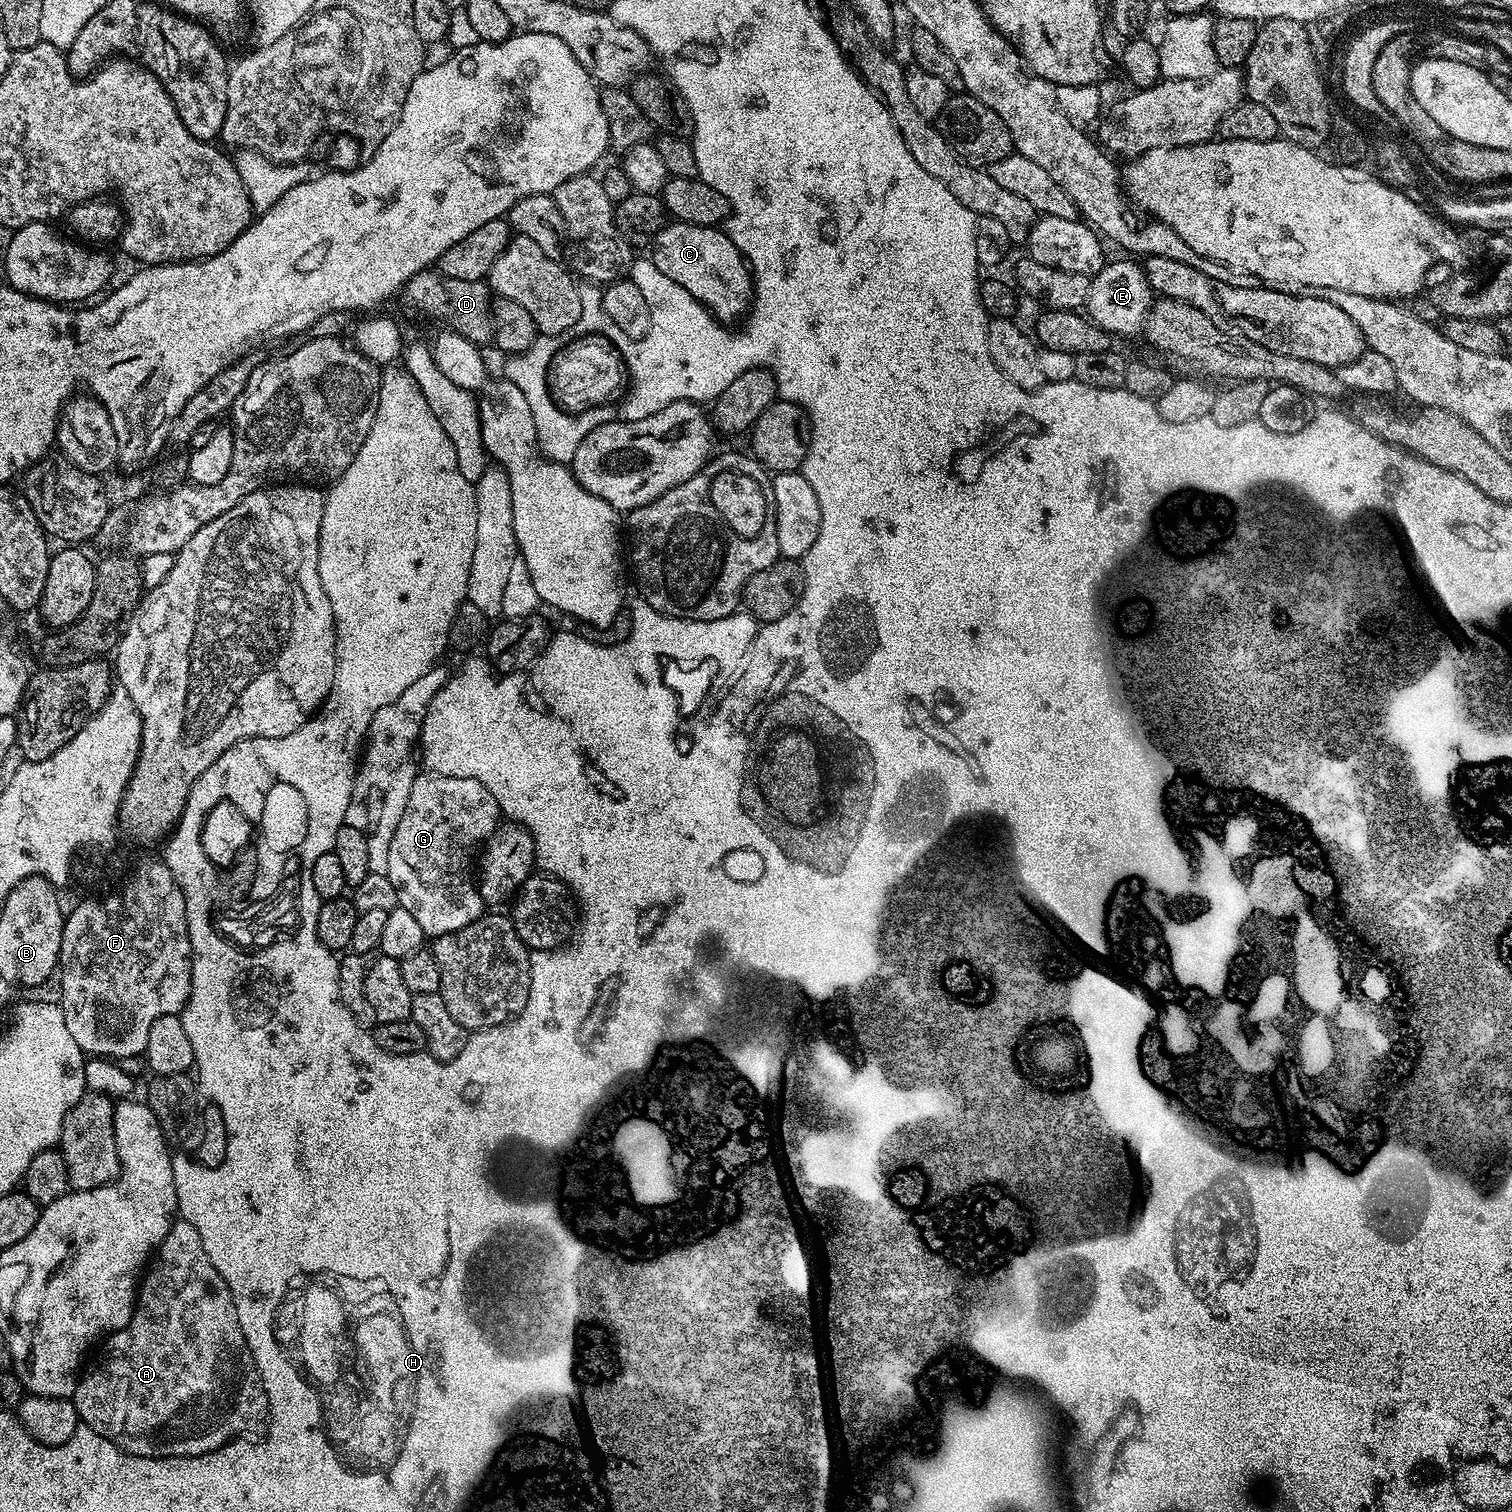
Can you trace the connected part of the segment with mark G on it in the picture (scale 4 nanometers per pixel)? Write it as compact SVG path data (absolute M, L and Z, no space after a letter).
M435 774L417 775L410 790L410 802L406 802L406 810L402 810L398 830L394 830L394 838L390 838L390 862L386 875L390 882L394 882L399 907L414 914L425 937L435 938L454 930L462 930L462 926L470 926L470 922L485 915L486 905L474 879L474 861L484 841L501 820L498 802L494 802L494 794L490 794L490 790L482 786L482 782Z

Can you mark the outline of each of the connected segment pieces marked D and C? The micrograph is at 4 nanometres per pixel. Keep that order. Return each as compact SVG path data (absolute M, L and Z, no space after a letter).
M440 271L434 276L414 274L412 284L404 284L403 301L411 301L418 306L421 317L441 320L444 326L457 332L462 338L474 342L477 346L491 345L494 340L492 330L492 301L494 293L484 280L466 282L466 278L450 278Z
M679 222L665 223L663 230L656 236L650 245L650 258L670 282L678 282L686 294L690 294L698 303L703 304L719 323L732 326L732 323L743 321L752 307L752 273L744 256L734 246L734 242L728 237L727 231L713 226L707 228L701 224L681 224Z

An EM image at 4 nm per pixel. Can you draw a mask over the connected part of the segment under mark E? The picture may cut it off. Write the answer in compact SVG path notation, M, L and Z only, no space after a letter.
M1109 259L1103 270L1091 277L1090 294L1086 305L1088 319L1116 338L1132 336L1135 332L1137 335L1148 320L1148 312L1154 303L1154 293L1143 267L1135 259L1124 259L1128 260Z

